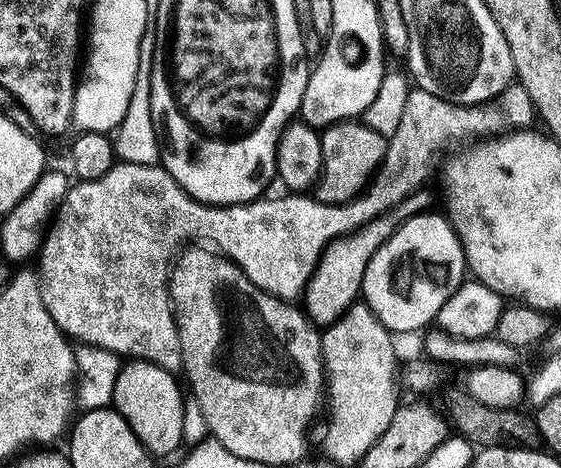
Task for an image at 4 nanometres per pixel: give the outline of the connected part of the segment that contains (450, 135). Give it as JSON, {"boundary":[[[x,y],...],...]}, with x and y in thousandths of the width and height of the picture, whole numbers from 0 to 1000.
{"boundary":[[[925,182],[907,186],[889,212],[861,229],[807,226],[791,212],[738,190],[724,220],[717,267],[709,267],[709,284],[702,284],[692,308],[692,327],[670,380],[643,423],[610,438],[581,438],[569,434],[561,421],[513,412],[508,425],[465,421],[453,434],[433,434],[422,442],[374,442],[335,417],[332,404],[324,404],[324,395],[317,395],[317,387],[310,387],[307,372],[289,353],[271,357],[209,346],[201,363],[178,385],[137,389],[123,406],[118,429],[102,442],[100,466],[93,470],[68,547],[75,643],[89,677],[96,677],[123,726],[139,724],[137,731],[146,737],[180,741],[185,750],[242,771],[278,776],[308,797],[326,795],[328,756],[314,669],[307,660],[303,598],[317,547],[344,515],[362,515],[399,551],[412,553],[469,622],[480,622],[499,639],[533,641],[549,620],[578,538],[594,517],[613,504],[633,502],[654,476],[677,459],[690,459],[717,429],[765,397],[763,380],[770,374],[770,355],[784,323],[795,321],[804,306],[832,308],[840,288],[889,293],[900,284],[932,280],[947,274],[957,254],[955,226],[945,216],[945,199]]]}

